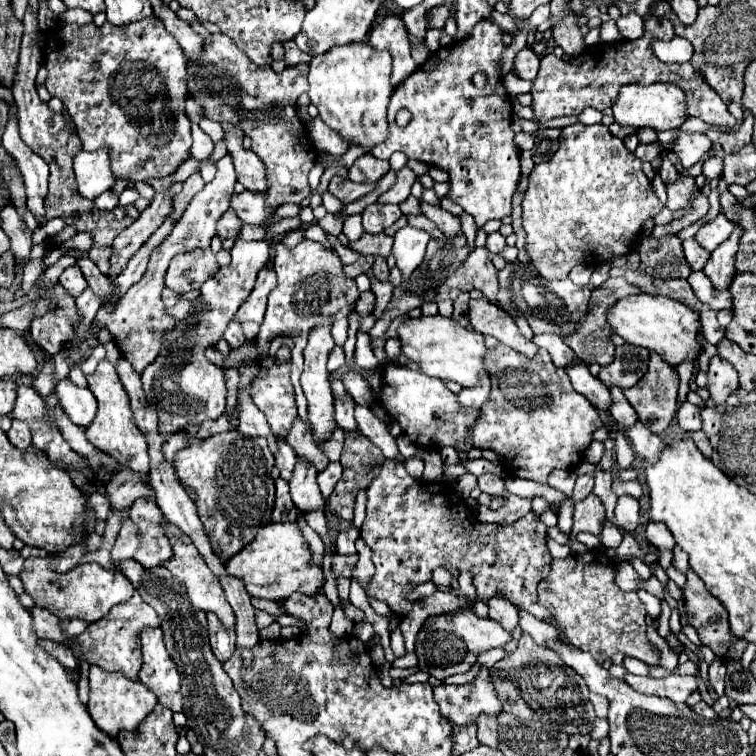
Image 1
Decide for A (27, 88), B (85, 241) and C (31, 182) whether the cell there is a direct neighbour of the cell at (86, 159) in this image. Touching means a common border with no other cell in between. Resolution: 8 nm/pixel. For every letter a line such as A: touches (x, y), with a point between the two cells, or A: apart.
A: touches (76, 181)
B: apart
C: apart

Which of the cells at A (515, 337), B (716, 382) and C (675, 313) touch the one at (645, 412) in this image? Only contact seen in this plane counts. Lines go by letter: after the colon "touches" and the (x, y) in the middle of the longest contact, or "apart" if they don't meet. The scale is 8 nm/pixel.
A: apart
B: apart
C: touches (662, 358)

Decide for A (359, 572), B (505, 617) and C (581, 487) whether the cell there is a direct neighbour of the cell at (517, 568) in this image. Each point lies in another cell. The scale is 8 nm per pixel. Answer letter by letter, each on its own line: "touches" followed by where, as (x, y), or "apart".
A: touches (371, 559)
B: touches (505, 597)
C: apart

